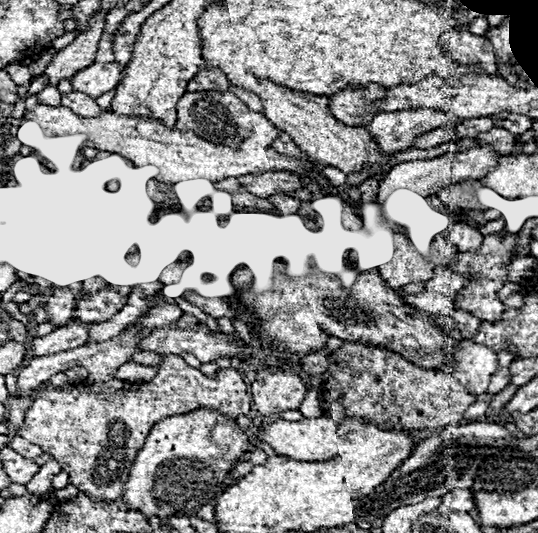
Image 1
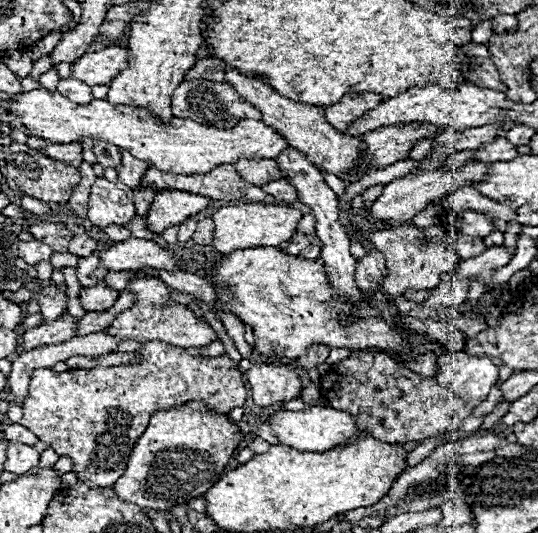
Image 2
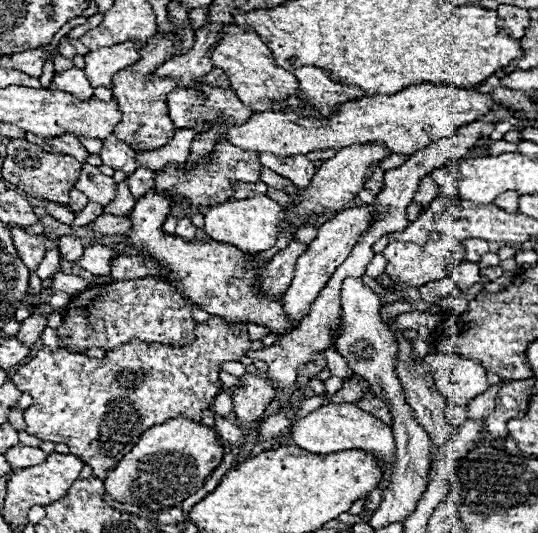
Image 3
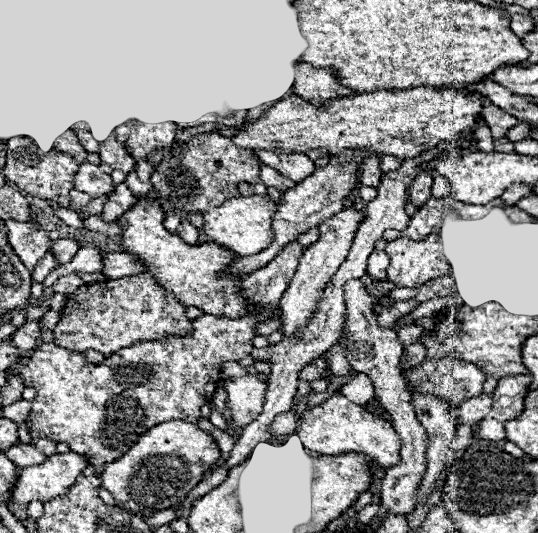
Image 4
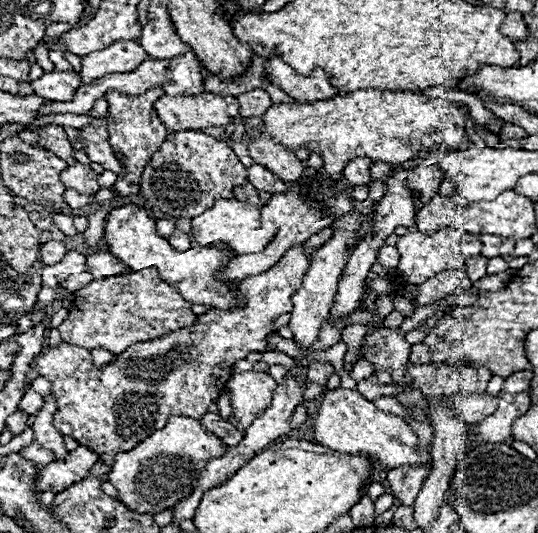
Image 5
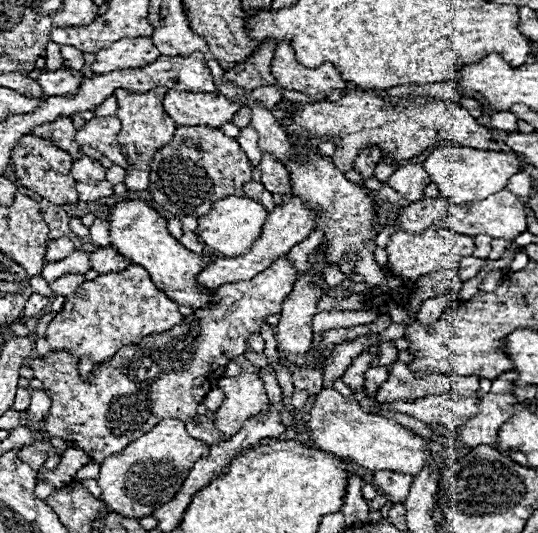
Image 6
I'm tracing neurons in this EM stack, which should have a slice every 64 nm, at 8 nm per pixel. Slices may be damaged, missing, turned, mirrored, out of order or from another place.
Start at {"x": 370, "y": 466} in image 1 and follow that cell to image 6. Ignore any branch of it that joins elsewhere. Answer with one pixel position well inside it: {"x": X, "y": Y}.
{"x": 272, "y": 498}

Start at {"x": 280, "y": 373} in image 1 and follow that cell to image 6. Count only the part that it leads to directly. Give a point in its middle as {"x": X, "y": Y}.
{"x": 244, "y": 395}

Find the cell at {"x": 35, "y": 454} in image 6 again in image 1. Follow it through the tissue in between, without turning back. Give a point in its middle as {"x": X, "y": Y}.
{"x": 21, "y": 471}

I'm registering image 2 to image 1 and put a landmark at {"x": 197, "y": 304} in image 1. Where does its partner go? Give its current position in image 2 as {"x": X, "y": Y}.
{"x": 194, "y": 293}

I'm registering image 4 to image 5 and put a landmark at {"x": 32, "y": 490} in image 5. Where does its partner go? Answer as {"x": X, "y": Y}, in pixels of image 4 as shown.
{"x": 22, "y": 493}

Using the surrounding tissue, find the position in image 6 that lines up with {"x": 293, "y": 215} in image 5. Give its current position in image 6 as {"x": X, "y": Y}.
{"x": 303, "y": 212}

